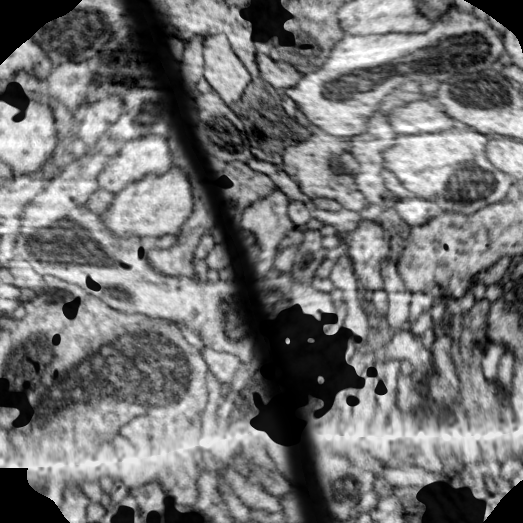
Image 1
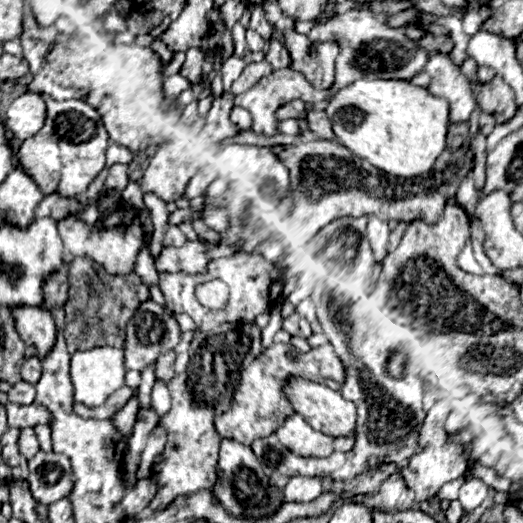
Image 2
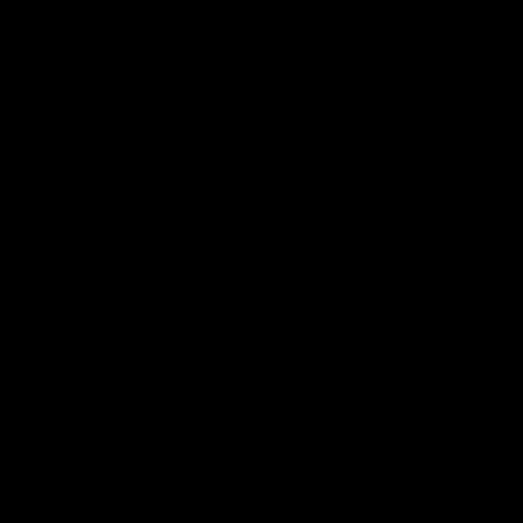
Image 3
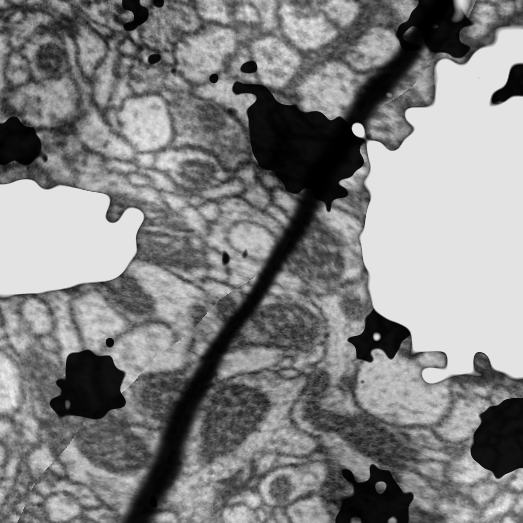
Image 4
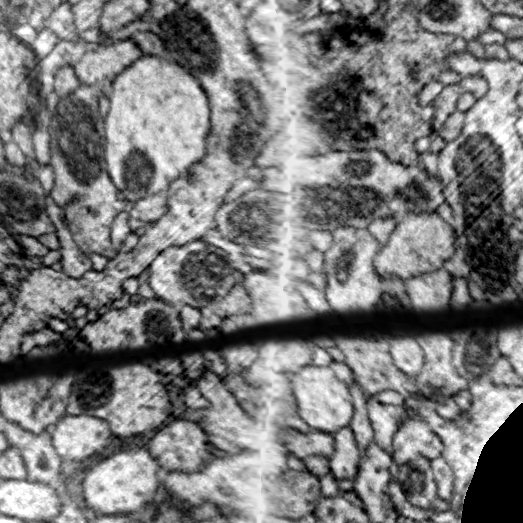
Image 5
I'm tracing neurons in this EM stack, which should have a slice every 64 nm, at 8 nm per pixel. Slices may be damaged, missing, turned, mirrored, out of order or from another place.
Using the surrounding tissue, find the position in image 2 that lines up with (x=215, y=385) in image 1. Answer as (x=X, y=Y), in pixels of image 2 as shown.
(x=399, y=230)

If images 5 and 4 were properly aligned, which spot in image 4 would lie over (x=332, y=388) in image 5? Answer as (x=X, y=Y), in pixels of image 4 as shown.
(x=137, y=134)

